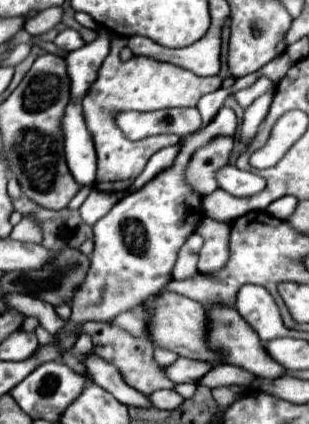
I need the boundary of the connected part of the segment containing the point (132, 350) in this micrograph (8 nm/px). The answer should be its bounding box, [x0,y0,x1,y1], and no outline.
[81,322,175,394]

